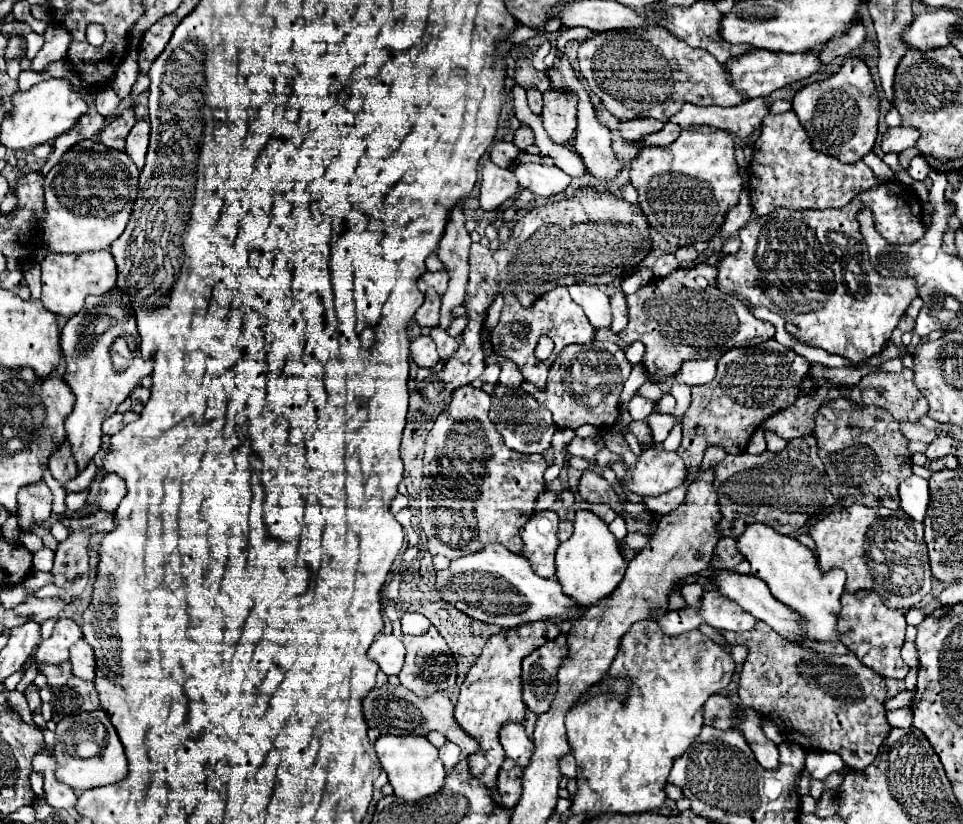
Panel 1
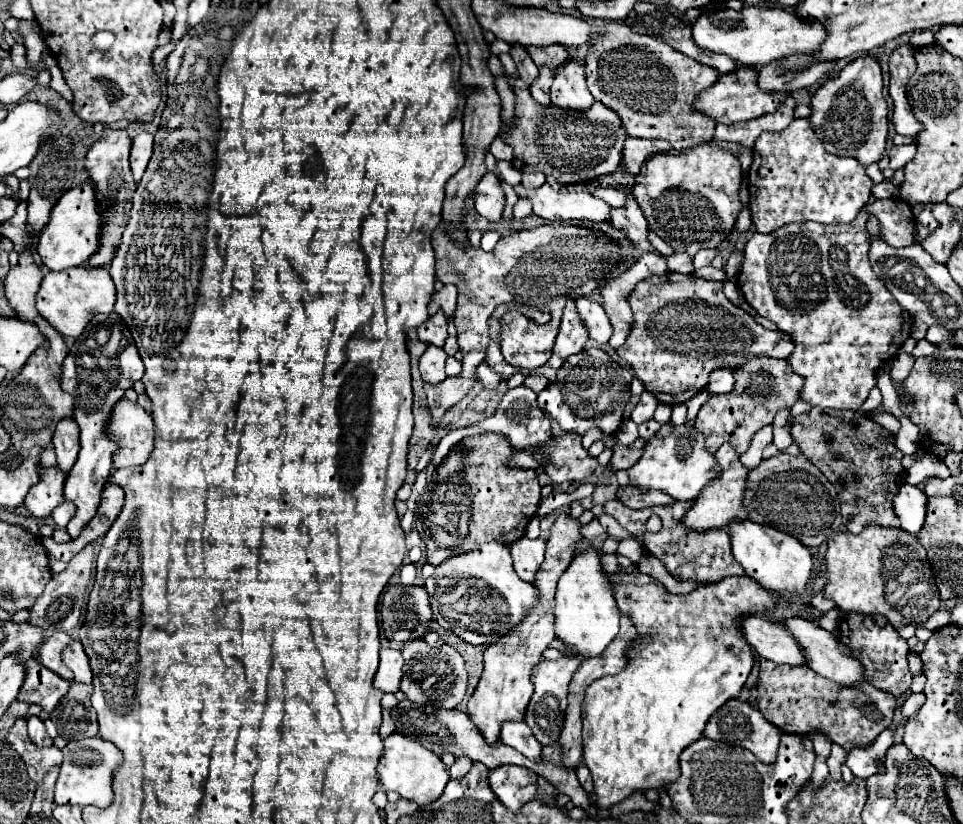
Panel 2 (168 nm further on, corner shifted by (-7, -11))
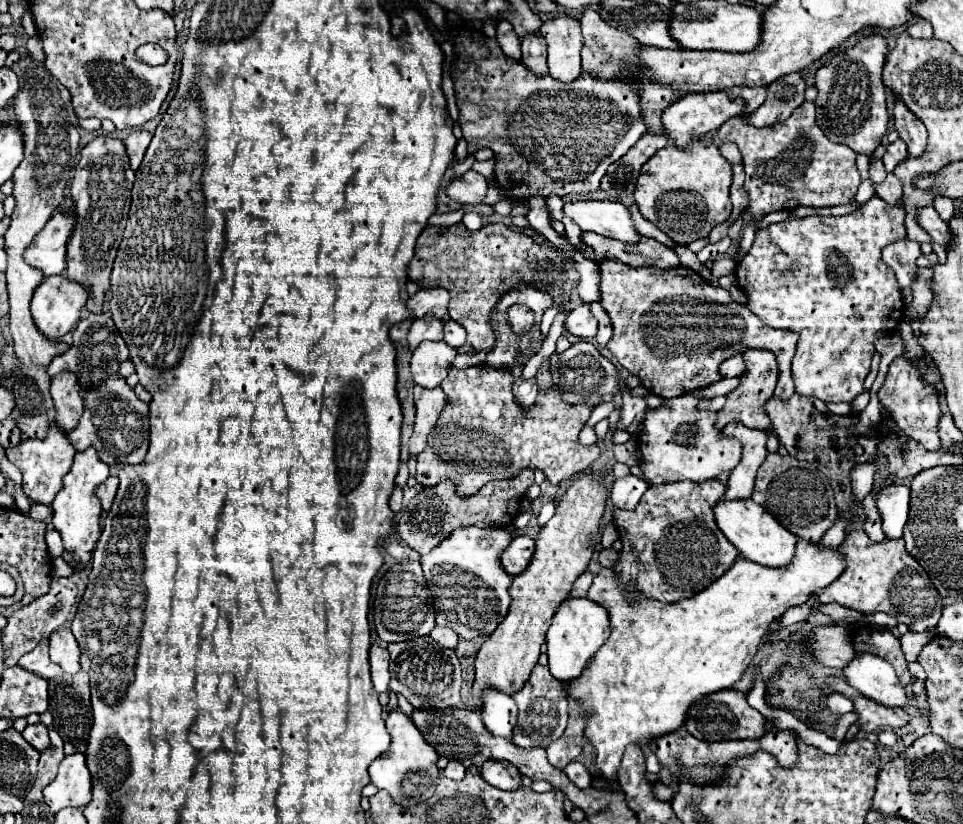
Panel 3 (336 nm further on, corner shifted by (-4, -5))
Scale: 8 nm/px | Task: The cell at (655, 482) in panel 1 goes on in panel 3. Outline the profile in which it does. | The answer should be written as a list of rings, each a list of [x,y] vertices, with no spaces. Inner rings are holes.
[[[680,395],[664,401],[656,411],[648,411],[646,427],[640,431],[638,443],[642,453],[642,471],[652,483],[678,483],[678,481],[708,481],[718,475],[730,473],[742,453],[738,439],[726,437],[716,429],[716,411],[698,409],[702,399],[694,395]]]

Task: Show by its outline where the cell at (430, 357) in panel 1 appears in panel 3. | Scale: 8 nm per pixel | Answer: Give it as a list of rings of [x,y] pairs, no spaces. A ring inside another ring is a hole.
[[[446,341],[422,343],[420,347],[414,349],[410,357],[412,381],[426,389],[438,387],[446,379],[456,353],[458,351],[450,347]]]

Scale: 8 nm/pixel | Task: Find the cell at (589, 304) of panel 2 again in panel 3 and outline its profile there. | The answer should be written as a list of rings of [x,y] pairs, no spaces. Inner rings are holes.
[[[578,305],[574,311],[570,311],[564,327],[566,327],[568,333],[572,333],[576,337],[582,337],[582,339],[588,339],[588,337],[596,335],[596,319],[592,319],[592,313],[588,311],[588,305]]]

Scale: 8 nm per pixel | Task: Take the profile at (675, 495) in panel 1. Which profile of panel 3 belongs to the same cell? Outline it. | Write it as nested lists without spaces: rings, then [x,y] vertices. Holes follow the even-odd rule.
[[[626,475],[622,479],[616,479],[610,491],[610,499],[616,509],[632,509],[648,489],[648,483],[644,479],[638,479],[634,475]]]

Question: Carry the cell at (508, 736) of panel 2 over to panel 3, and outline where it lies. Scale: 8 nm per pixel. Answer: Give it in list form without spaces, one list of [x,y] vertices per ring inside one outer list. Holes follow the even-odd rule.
[[[484,691],[482,695],[482,721],[484,727],[498,737],[512,735],[512,727],[516,725],[516,703],[510,695],[502,691]]]

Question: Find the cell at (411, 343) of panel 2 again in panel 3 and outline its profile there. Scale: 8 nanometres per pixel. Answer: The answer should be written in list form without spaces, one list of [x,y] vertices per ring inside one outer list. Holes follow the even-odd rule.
[[[408,319],[402,321],[402,323],[398,323],[398,325],[394,325],[394,327],[390,329],[390,339],[392,339],[392,341],[400,341],[400,343],[403,343],[403,345],[407,347],[406,333],[408,333],[408,329],[410,329],[410,321],[408,321]]]

